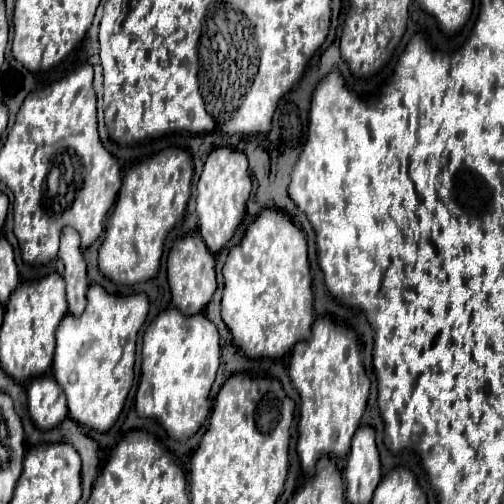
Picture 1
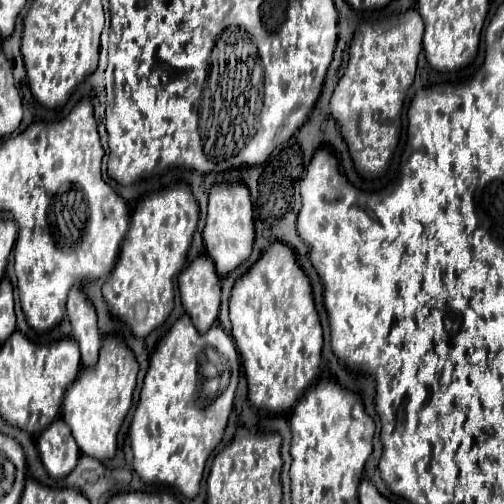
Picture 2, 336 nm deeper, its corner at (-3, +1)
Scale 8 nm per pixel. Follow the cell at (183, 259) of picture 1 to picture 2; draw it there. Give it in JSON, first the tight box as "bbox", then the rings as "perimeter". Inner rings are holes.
{"bbox":[177,255,221,333],"perimeter":[[[205,255],[197,257],[177,277],[181,303],[191,317],[195,329],[205,333],[215,321],[221,305],[221,281],[215,273],[215,265]]]}

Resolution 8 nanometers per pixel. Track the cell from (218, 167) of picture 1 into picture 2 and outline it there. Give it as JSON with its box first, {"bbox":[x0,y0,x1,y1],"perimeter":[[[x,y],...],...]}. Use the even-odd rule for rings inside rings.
{"bbox":[203,183,255,277],"perimeter":[[[235,183],[235,185],[215,185],[211,189],[203,239],[205,239],[205,249],[211,261],[215,263],[219,277],[225,277],[227,273],[237,269],[241,263],[245,263],[251,257],[255,227],[253,227],[253,203],[247,187]]]}

